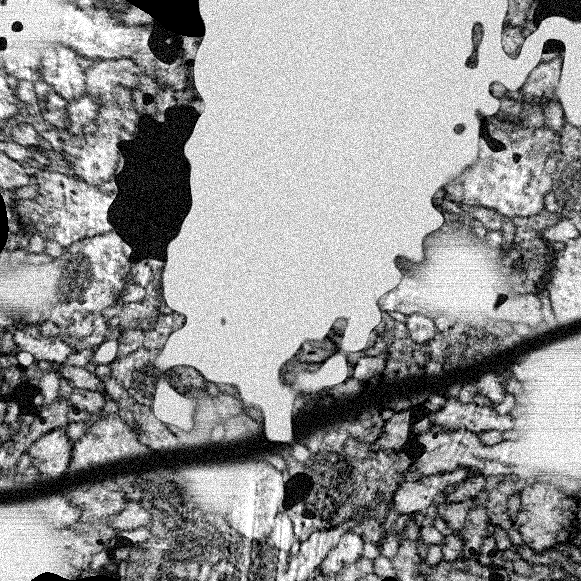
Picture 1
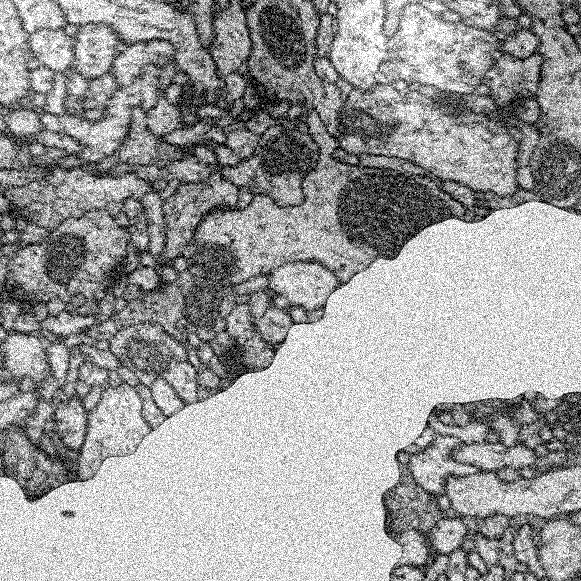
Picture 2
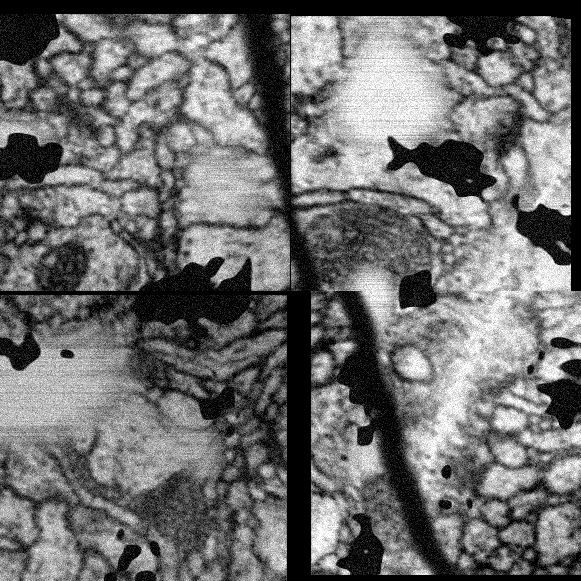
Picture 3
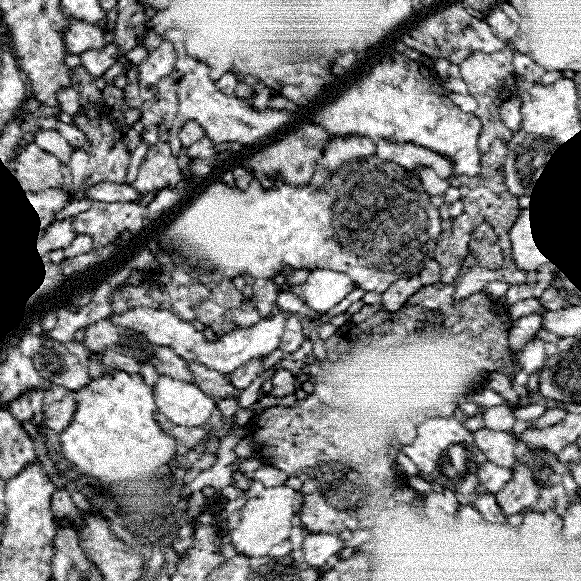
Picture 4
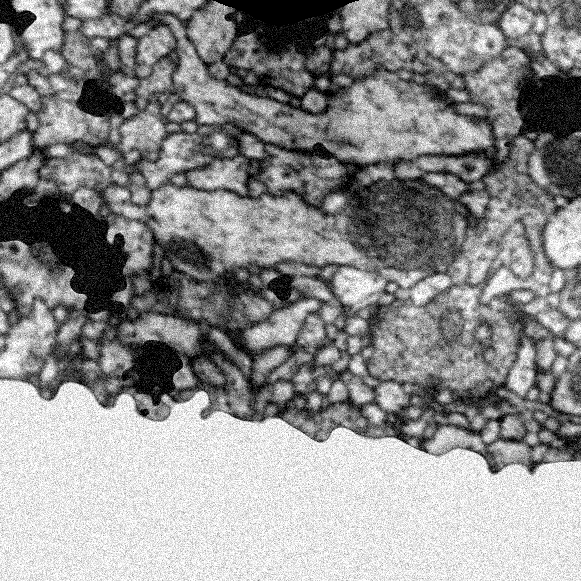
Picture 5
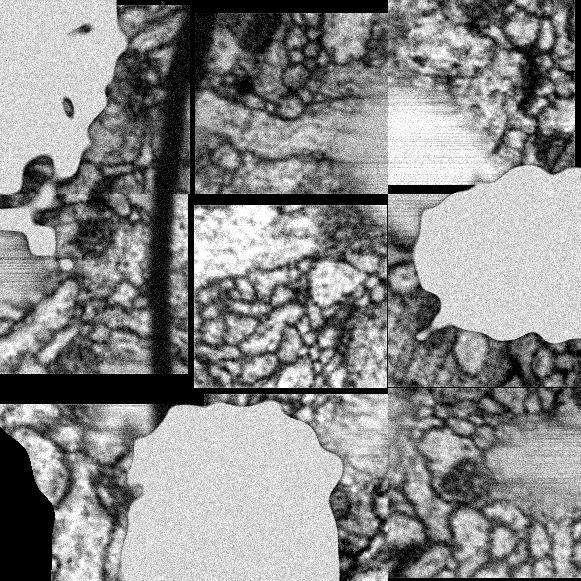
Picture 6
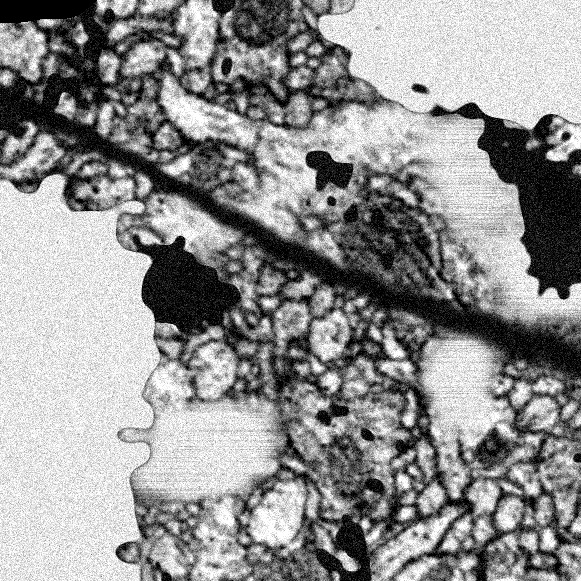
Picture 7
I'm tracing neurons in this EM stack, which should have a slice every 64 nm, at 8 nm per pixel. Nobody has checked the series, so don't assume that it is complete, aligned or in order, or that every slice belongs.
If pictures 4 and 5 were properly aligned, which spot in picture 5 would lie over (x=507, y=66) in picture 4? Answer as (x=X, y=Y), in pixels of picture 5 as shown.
(x=517, y=66)

